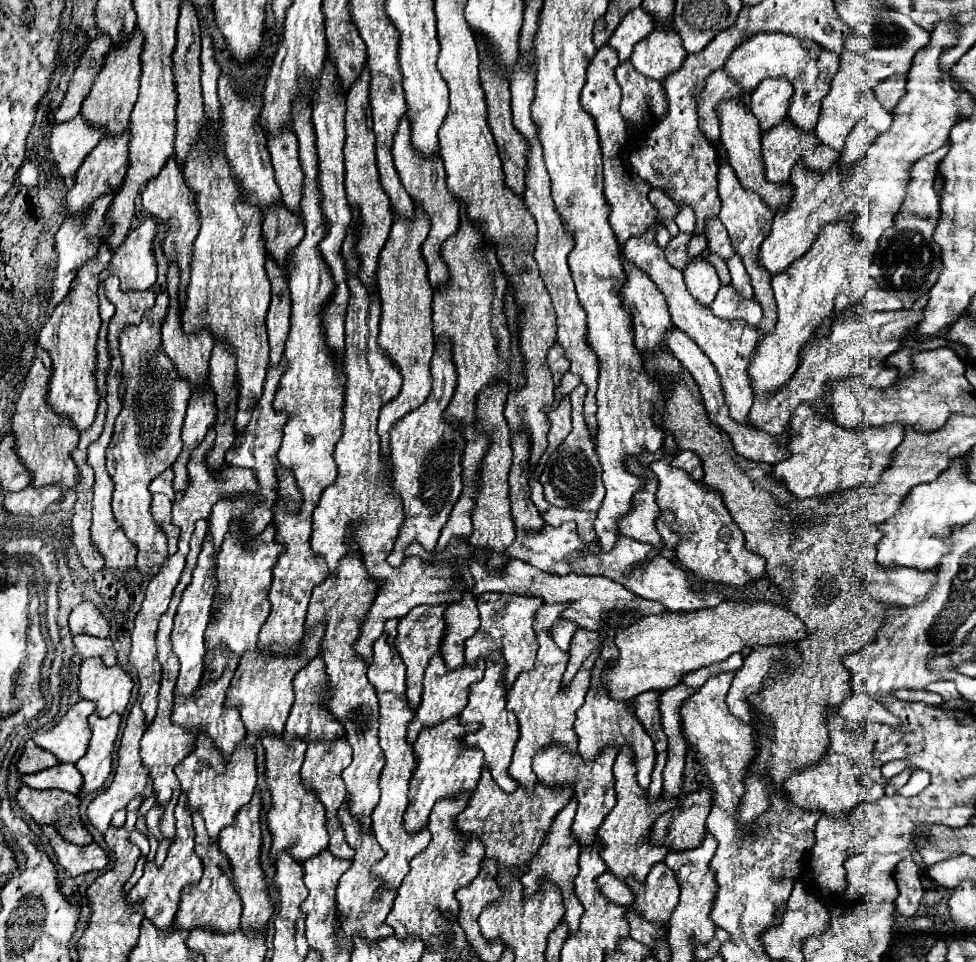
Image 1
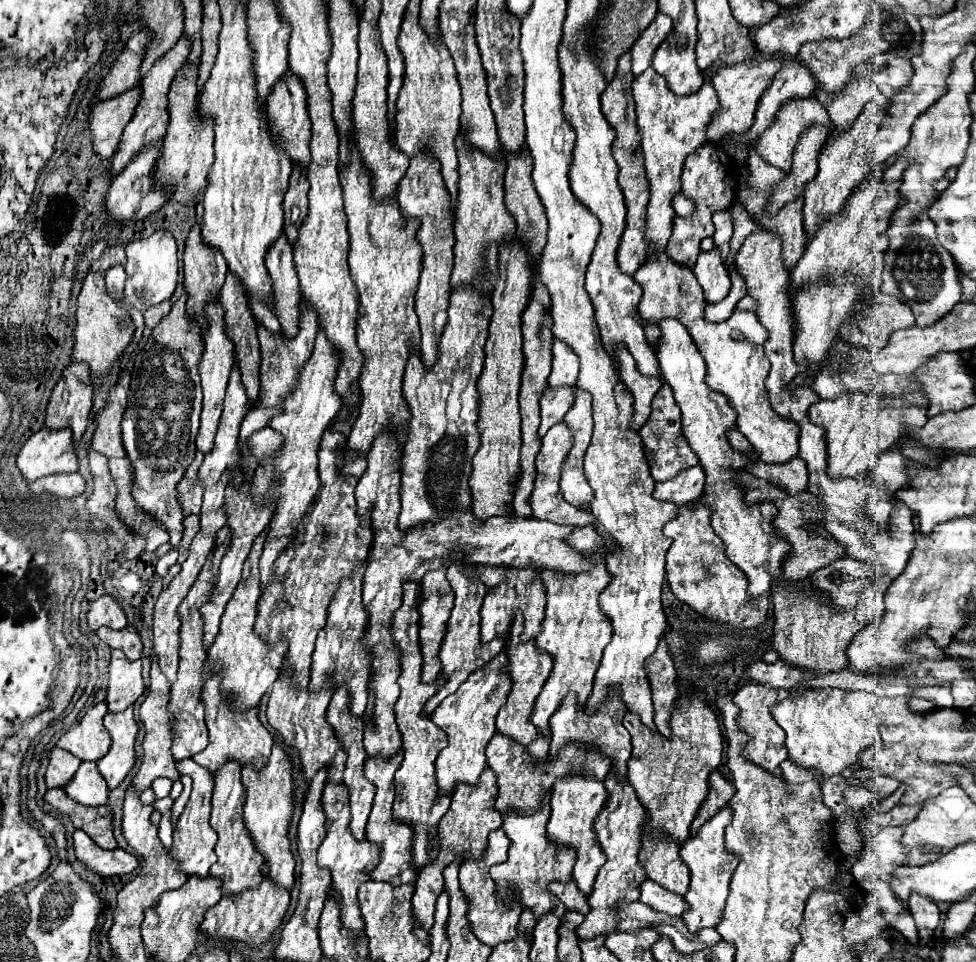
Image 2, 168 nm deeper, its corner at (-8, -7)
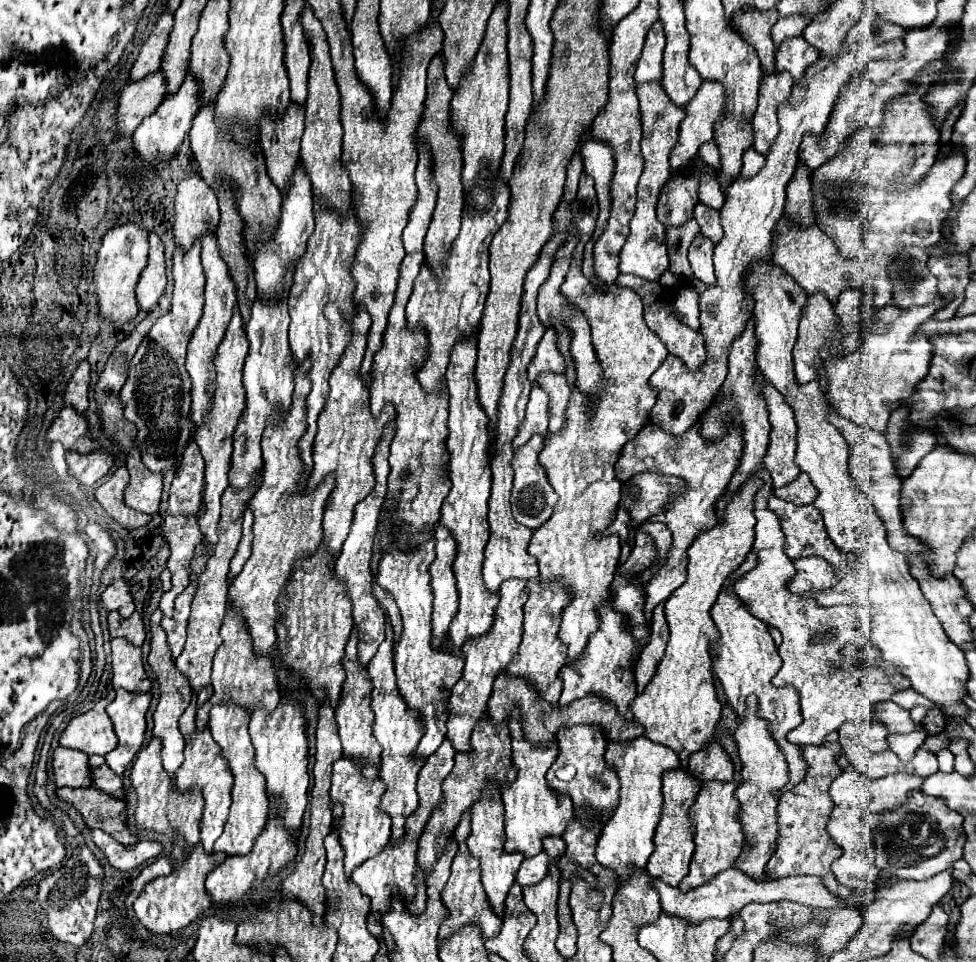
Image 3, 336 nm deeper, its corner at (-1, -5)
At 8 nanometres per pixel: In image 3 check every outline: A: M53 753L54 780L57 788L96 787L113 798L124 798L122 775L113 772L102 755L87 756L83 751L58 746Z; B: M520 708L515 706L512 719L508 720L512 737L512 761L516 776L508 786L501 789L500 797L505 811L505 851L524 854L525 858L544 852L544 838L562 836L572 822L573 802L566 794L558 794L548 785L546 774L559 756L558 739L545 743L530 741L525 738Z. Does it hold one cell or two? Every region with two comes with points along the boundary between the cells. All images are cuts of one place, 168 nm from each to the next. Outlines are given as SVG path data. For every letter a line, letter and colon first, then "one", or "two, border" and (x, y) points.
A: two, border (89, 756), (88, 766), (92, 785)
B: one

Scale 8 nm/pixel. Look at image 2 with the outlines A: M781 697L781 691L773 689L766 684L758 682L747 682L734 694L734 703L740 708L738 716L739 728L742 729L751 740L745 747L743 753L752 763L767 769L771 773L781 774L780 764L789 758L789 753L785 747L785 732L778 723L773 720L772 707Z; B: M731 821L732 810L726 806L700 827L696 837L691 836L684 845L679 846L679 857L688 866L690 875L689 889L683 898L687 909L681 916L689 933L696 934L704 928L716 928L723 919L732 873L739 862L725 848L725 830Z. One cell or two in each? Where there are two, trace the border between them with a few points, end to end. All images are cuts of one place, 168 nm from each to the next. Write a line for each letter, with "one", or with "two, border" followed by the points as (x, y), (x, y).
A: one
B: one

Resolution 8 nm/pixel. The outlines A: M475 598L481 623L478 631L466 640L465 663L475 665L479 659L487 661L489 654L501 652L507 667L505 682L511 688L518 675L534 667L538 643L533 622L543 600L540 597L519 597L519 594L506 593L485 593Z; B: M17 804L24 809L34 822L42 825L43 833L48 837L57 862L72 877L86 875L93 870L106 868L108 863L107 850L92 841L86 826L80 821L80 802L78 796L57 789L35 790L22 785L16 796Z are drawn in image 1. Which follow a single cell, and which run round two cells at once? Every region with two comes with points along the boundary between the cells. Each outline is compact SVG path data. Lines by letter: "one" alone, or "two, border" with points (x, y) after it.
A: one
B: two, border (42, 826), (44, 824), (51, 824), (65, 839), (78, 845), (92, 842)

